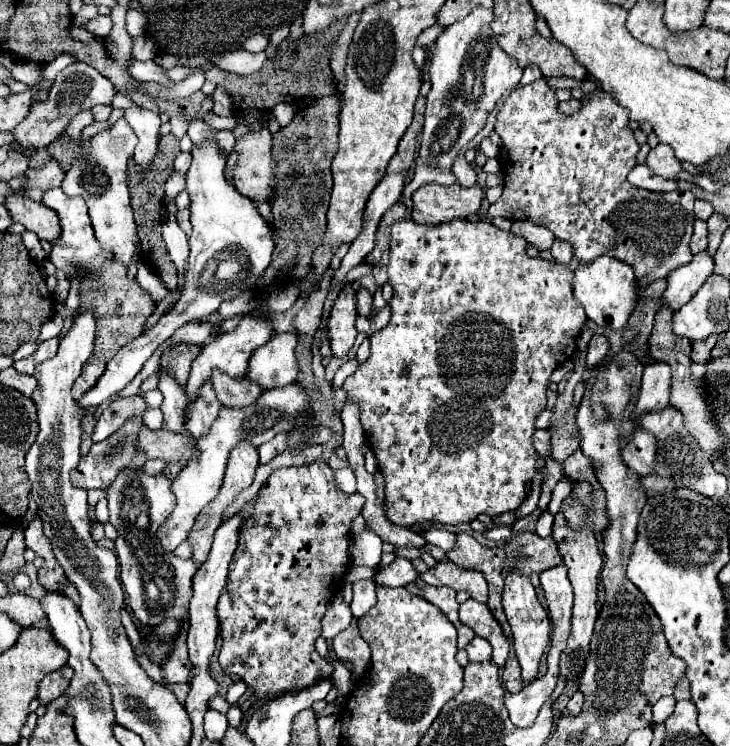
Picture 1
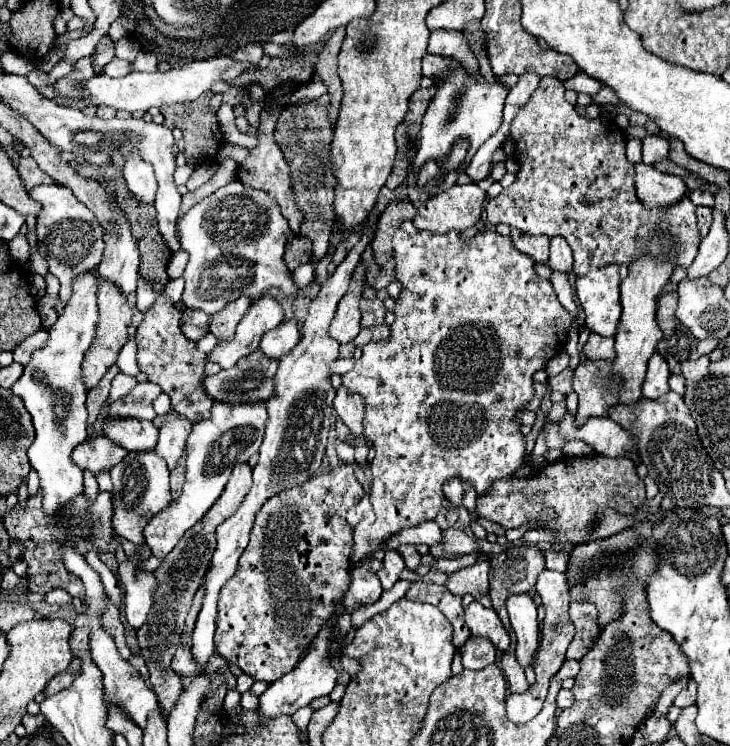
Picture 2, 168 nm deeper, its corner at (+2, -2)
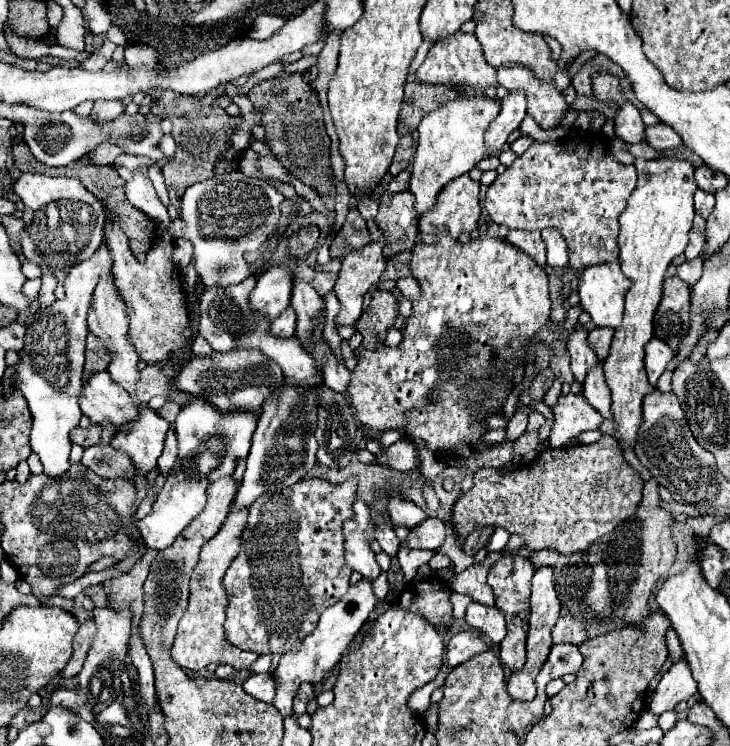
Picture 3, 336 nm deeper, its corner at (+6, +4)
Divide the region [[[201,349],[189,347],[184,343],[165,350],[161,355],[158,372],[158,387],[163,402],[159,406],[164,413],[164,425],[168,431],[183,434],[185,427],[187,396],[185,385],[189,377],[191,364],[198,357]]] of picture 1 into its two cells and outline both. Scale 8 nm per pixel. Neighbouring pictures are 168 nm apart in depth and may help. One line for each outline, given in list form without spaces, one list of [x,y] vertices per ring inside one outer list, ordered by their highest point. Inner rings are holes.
[[[179,343],[162,353],[161,365],[185,387],[192,361],[198,357],[200,351],[199,347],[187,348],[184,343]]]
[[[160,365],[159,368],[156,372],[158,376],[157,389],[163,395],[163,402],[159,407],[164,413],[164,428],[178,434],[187,433],[185,427],[185,406],[187,404],[185,387],[182,387],[175,376],[164,369],[163,365]]]

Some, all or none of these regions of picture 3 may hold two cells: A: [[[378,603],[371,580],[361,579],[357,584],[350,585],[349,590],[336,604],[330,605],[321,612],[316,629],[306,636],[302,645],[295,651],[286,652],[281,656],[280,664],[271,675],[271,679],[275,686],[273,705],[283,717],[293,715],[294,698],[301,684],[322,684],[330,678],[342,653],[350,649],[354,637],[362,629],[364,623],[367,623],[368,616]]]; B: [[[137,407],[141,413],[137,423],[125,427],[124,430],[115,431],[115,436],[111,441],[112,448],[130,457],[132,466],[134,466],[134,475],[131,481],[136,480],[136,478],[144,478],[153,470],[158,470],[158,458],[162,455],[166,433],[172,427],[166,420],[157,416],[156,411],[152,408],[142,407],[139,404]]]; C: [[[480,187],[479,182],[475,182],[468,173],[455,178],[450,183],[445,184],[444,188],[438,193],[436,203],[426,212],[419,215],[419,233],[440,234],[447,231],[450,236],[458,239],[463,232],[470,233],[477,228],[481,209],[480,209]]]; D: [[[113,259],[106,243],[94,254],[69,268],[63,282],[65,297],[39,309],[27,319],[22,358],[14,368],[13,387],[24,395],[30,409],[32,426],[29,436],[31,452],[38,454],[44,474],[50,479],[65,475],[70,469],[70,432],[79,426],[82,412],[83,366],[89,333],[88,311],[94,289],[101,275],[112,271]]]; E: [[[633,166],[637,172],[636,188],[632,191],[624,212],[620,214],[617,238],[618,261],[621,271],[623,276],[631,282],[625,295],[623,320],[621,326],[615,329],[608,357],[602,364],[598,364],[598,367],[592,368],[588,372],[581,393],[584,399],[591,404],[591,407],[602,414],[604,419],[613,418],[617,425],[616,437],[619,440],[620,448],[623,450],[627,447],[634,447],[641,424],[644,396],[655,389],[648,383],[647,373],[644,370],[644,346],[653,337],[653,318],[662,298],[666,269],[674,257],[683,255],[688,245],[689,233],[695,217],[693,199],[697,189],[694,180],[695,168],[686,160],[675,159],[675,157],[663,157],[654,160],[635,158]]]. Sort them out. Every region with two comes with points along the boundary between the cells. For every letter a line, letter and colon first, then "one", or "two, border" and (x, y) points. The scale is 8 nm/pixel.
A: one
B: one
C: one
D: one
E: two, border (602, 364), (605, 384), (610, 392), (610, 410), (613, 417)

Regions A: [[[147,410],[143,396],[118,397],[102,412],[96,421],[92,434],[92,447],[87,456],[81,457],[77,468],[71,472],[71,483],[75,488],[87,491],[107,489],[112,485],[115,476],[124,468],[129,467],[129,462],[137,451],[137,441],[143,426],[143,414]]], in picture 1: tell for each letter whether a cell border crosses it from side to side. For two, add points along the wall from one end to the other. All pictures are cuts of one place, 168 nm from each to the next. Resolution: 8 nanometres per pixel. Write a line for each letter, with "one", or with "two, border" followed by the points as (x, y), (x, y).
A: two, border (141, 418), (129, 418), (110, 435), (101, 441), (93, 443)

